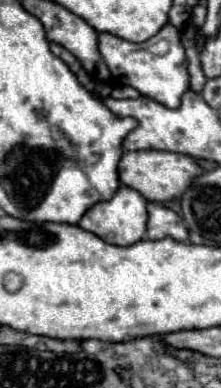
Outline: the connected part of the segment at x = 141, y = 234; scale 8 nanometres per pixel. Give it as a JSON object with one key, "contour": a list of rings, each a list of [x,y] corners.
{"contour":[[[120,186],[116,190],[116,194],[106,200],[106,202],[98,202],[96,206],[92,206],[84,218],[80,220],[80,228],[86,228],[86,232],[94,232],[98,238],[106,240],[108,244],[114,246],[130,246],[136,244],[138,240],[146,238],[146,198],[136,192],[134,188],[128,186]]]}

